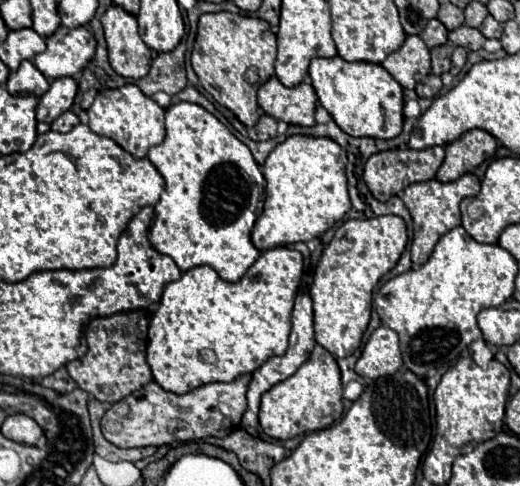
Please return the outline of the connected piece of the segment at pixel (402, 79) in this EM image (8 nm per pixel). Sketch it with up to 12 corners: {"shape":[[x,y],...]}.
{"shape":[[408,36],[382,66],[414,90],[430,74],[430,52]]}

